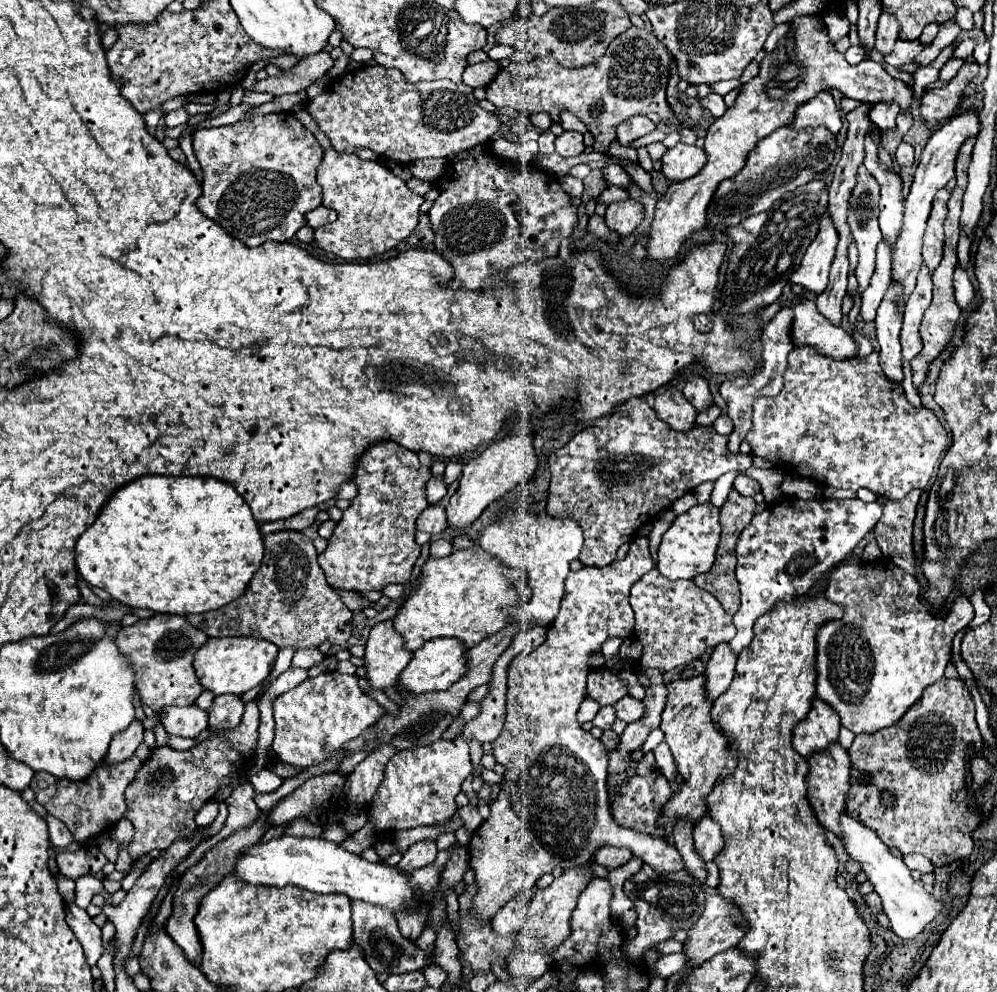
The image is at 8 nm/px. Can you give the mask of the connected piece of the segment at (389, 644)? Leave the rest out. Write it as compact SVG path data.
M391 621L377 623L365 645L365 679L373 689L385 691L397 685L397 677L411 659L411 651L403 647L403 639L393 631Z

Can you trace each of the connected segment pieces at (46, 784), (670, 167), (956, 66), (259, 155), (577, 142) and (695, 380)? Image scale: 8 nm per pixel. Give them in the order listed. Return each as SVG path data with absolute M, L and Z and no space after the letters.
M145 743L139 745L135 755L127 761L120 762L119 765L107 765L103 761L91 777L83 781L67 781L67 779L55 779L49 773L35 773L31 779L31 787L35 791L35 799L47 809L49 815L57 817L67 825L67 829L73 833L77 843L87 841L89 837L95 837L99 833L111 831L113 825L123 819L123 813L127 809L125 805L125 787L131 783L135 777L135 771L149 759L149 747Z
M677 143L673 149L667 149L667 153L663 155L661 173L669 181L683 181L699 173L705 161L707 161L707 155L701 147Z
M953 59L953 61L947 61L943 67L941 67L941 73L939 73L939 81L941 83L947 83L951 77L957 75L957 71L961 69L963 61L961 59Z
M271 113L227 127L197 129L193 151L205 175L203 193L197 199L199 209L247 247L265 241L291 241L307 225L305 213L323 203L321 187L315 181L323 149L291 113Z
M563 131L557 139L555 139L555 151L563 157L571 157L571 155L581 155L585 149L583 145L583 133L579 131Z
M701 375L687 377L687 381L683 385L683 395L697 411L701 411L701 409L705 409L705 407L709 407L713 403L709 383Z

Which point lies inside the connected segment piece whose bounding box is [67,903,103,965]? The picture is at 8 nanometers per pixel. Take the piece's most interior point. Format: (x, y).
(89, 935)

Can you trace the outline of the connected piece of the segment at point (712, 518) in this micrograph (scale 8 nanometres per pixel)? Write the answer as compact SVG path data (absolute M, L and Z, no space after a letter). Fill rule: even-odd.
M703 503L703 505L691 507L687 513L679 515L669 525L667 533L663 533L663 539L657 551L659 553L659 561L657 561L659 573L675 581L675 579L693 579L695 575L709 571L715 561L719 533L721 533L719 509L715 505Z

